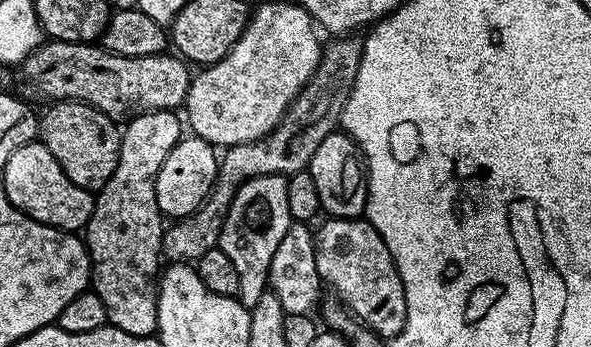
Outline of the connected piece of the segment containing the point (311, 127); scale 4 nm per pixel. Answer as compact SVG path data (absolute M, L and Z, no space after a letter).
M342 35L323 48L318 70L302 89L301 95L292 102L290 110L282 116L281 123L268 136L252 143L229 146L221 154L218 177L214 180L214 188L207 195L206 202L192 215L179 217L165 226L162 234L163 258L174 263L196 263L204 251L219 248L232 199L247 179L273 173L300 173L309 166L312 155L316 155L316 147L320 147L326 136L339 128L342 112L356 83L362 58L362 41L356 38L354 35Z

